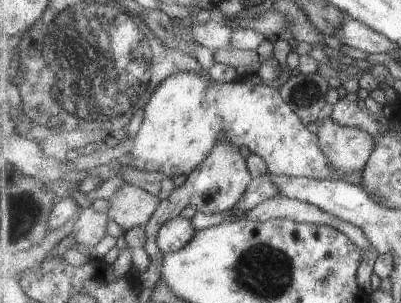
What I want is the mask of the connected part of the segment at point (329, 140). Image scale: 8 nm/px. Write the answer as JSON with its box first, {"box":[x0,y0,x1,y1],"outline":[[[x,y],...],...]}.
{"box":[317,116,375,180],"outline":[[[332,116],[321,123],[317,137],[339,180],[355,171],[363,172],[375,149],[374,135],[363,129],[343,127]]]}

